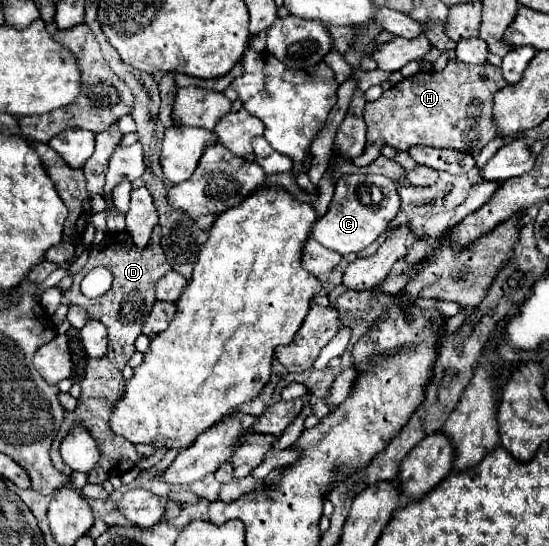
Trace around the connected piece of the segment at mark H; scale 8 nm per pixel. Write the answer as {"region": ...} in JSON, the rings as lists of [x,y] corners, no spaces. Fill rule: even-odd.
{"region":[[[459,60],[449,62],[443,72],[419,72],[413,78],[405,78],[399,84],[385,90],[379,100],[365,104],[363,118],[367,122],[369,144],[375,142],[377,138],[383,138],[387,140],[389,146],[397,150],[409,150],[411,146],[423,144],[423,146],[435,146],[435,148],[453,148],[453,150],[461,150],[477,156],[483,150],[483,146],[497,136],[491,110],[493,110],[493,96],[503,86],[507,86],[507,82],[501,76],[501,68],[493,64],[473,66]]]}

